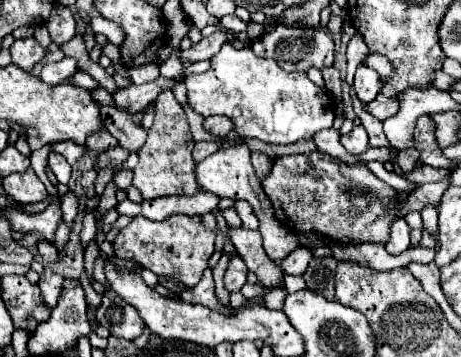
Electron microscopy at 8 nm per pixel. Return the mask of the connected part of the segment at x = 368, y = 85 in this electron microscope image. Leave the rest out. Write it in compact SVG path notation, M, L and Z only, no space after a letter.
M357 67L357 73L355 73L355 83L353 83L355 91L357 91L357 97L363 101L363 103L369 103L375 99L375 95L381 91L381 79L379 75L369 69L369 67Z

